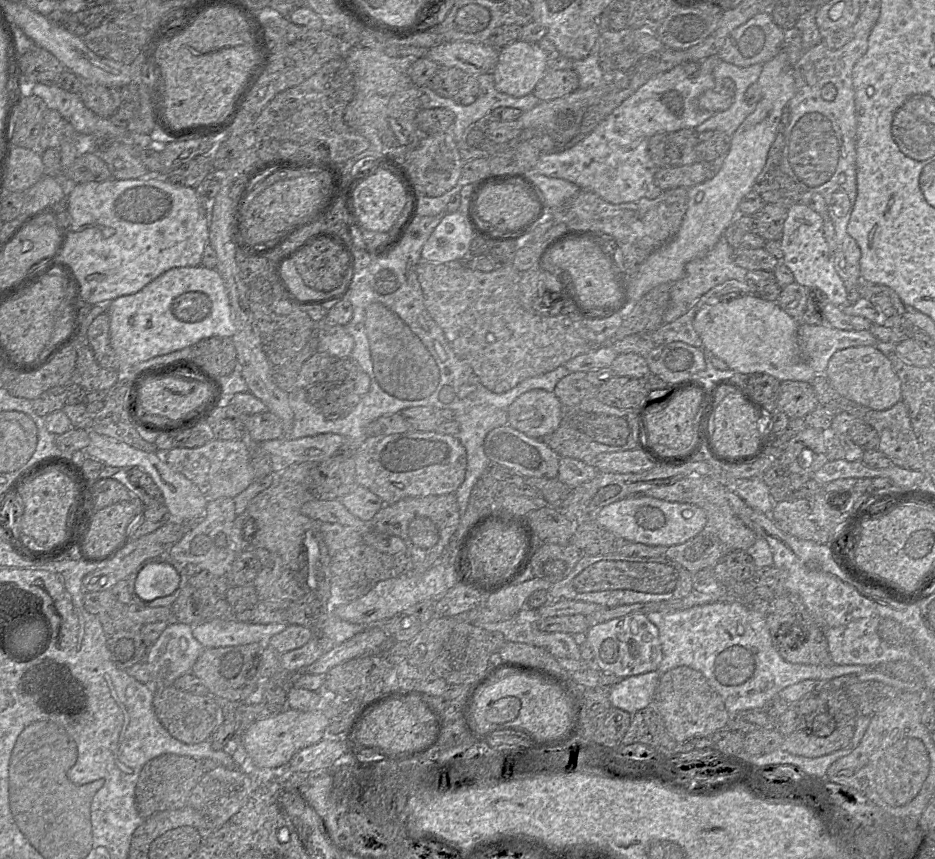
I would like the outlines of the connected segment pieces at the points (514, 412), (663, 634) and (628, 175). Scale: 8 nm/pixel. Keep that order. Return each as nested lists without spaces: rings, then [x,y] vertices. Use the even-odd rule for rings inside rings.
[[[542,389],[527,391],[508,408],[508,425],[535,439],[553,433],[561,423],[564,407],[554,394]]]
[[[719,601],[676,612],[651,612],[646,615],[648,620],[659,631],[663,659],[657,671],[660,674],[664,674],[671,669],[686,666],[700,672],[711,688],[719,695],[731,716],[747,710],[763,710],[764,706],[775,698],[779,692],[805,680],[829,682],[837,677],[848,676],[855,677],[860,682],[878,681],[890,685],[898,691],[914,690],[915,684],[908,684],[900,679],[886,675],[874,667],[836,664],[817,666],[787,662],[778,653],[773,644],[763,613],[753,611],[737,601]]]
[[[710,56],[700,62],[700,70],[695,78],[687,76],[683,65],[677,65],[669,71],[655,75],[615,108],[582,141],[562,152],[541,154],[534,170],[530,173],[567,180],[576,184],[581,190],[592,191],[611,204],[655,199],[661,194],[662,190],[654,182],[657,167],[653,164],[649,155],[649,139],[657,133],[669,134],[684,128],[695,129],[697,133],[709,130],[720,131],[732,136],[756,108],[756,105],[747,104],[745,92],[758,81],[762,65],[754,64],[748,67],[737,67],[719,60],[718,56]],[[724,78],[730,78],[735,84],[735,93],[731,106],[715,114],[700,109],[698,107],[699,97],[707,90],[714,89],[715,81]]]

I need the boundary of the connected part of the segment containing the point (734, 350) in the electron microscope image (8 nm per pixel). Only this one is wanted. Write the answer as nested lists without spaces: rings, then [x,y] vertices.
[[[756,294],[729,296],[700,305],[693,326],[702,340],[704,352],[722,359],[734,372],[748,375],[768,374],[778,381],[812,382],[820,375],[799,354],[799,321],[777,303]]]

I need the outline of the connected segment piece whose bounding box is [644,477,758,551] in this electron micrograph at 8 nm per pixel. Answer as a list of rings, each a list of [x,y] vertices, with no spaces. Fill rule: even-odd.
[[[688,477],[671,485],[652,487],[644,492],[644,496],[669,502],[688,503],[702,508],[707,516],[703,532],[717,535],[728,547],[728,551],[747,551],[758,539],[758,536],[738,518],[731,508],[727,500],[727,487],[715,479]]]

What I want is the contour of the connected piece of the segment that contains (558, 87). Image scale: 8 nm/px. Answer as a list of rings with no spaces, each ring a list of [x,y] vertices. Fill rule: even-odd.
[[[547,70],[533,94],[540,102],[566,96],[579,88],[579,77],[573,70]]]

